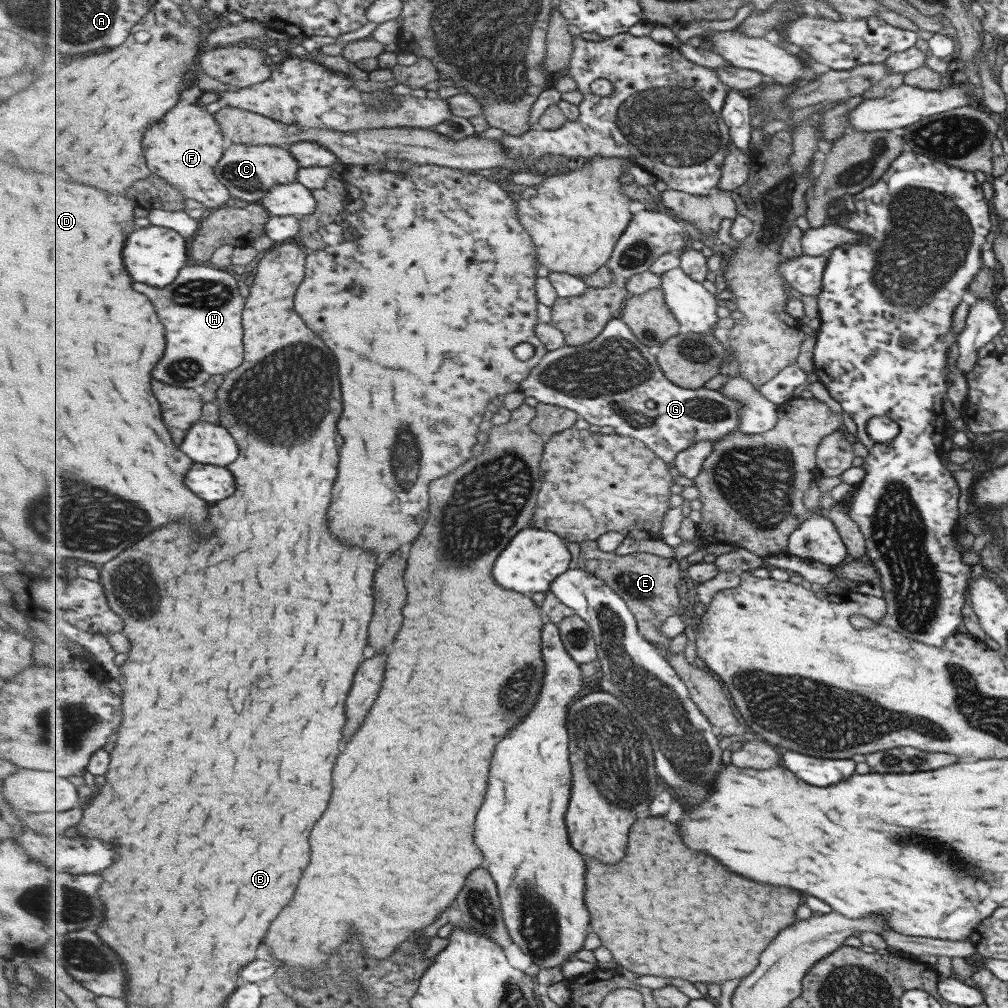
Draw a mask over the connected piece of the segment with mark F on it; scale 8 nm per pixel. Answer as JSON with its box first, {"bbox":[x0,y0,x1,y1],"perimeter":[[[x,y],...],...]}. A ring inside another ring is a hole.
{"bbox":[145,85,232,209],"perimeter":[[[195,85],[181,91],[179,102],[164,116],[165,120],[145,136],[145,158],[152,174],[181,189],[186,200],[193,199],[218,209],[231,202],[232,193],[216,175],[216,166],[224,158],[229,143],[216,115],[199,104],[203,93]]]}

